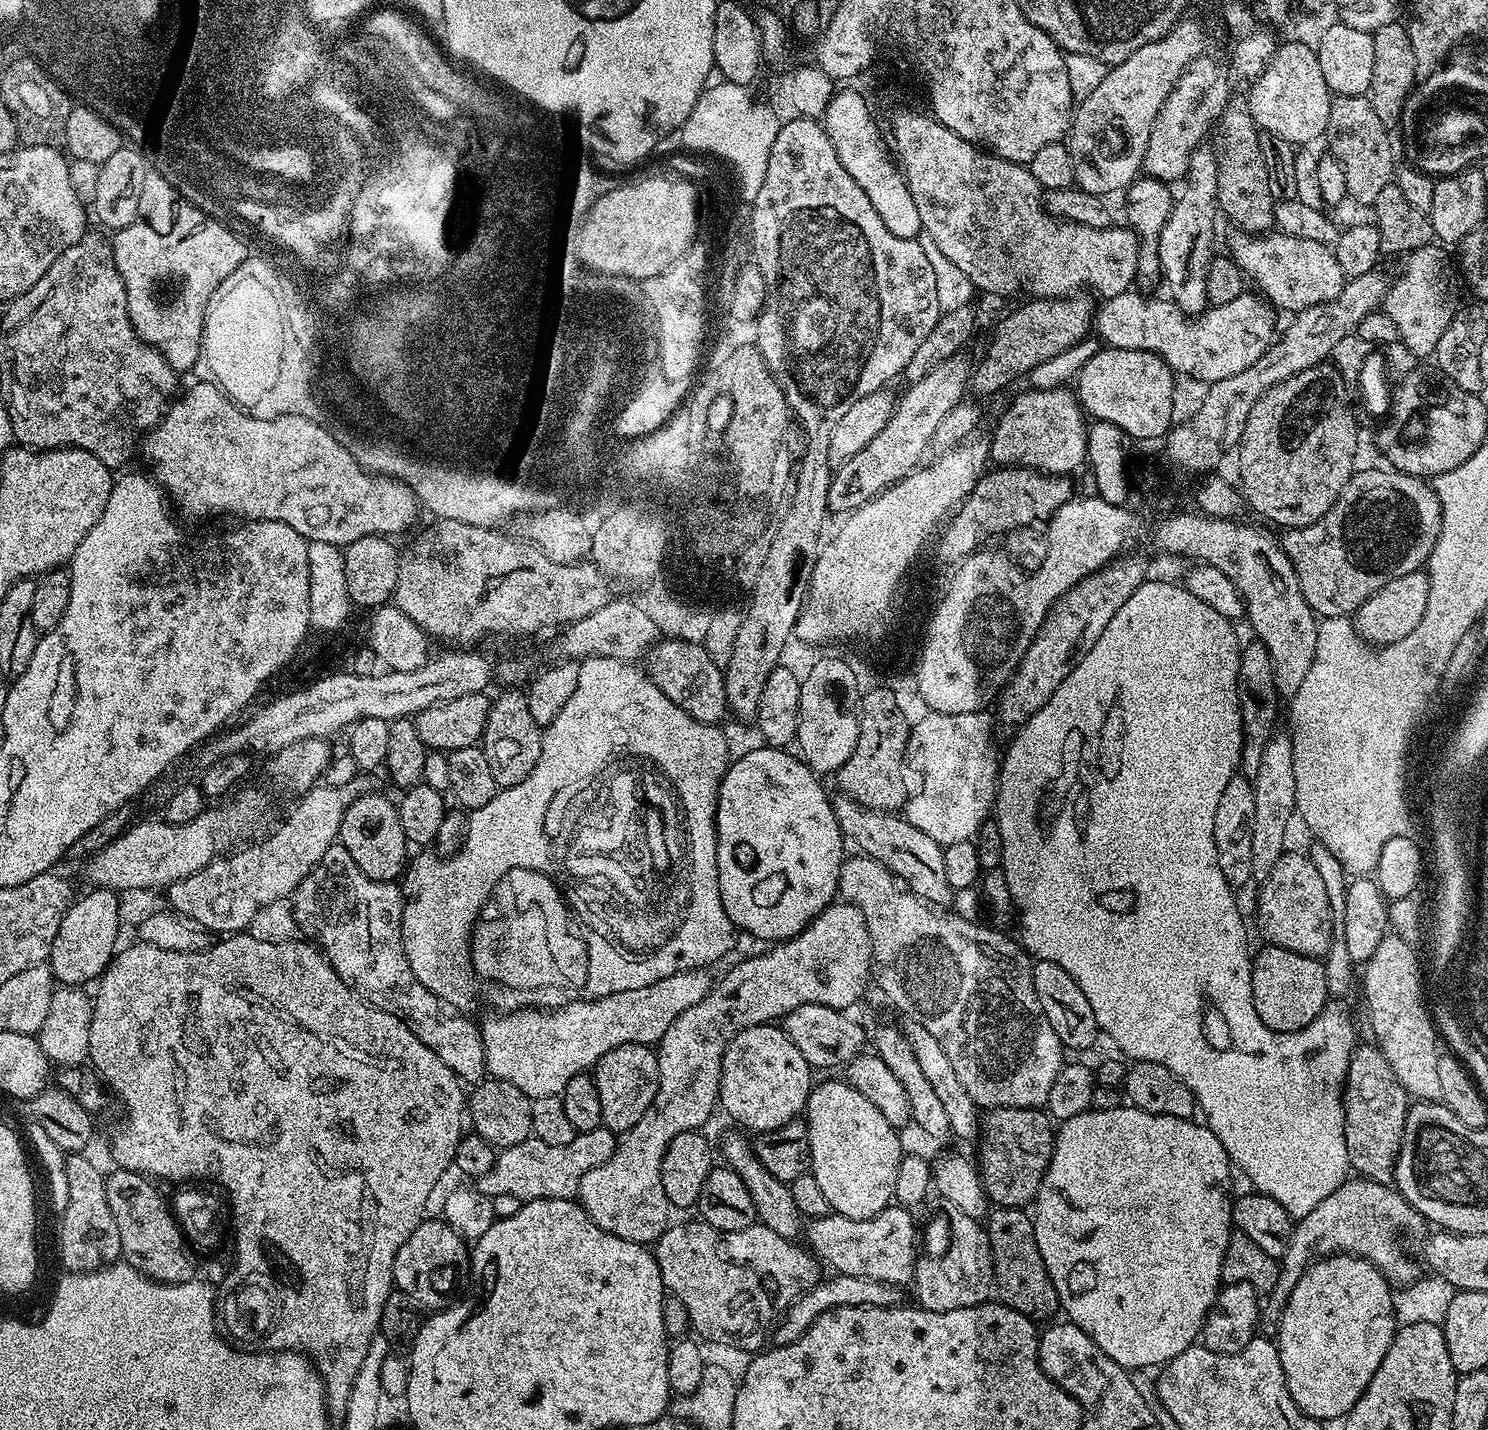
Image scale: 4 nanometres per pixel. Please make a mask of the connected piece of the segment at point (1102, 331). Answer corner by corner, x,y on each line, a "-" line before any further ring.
1129,290
1117,296
1107,297
1103,301
1104,305
1101,308
1099,305
1095,309
1094,332
1105,340
1103,343
1109,348
1153,352
1155,356
1163,358
1173,373
1192,376
1212,386
1217,380
1242,374
1242,370
1254,366
1274,343
1277,313
1271,304
1265,302
1259,295
1256,296
1251,294
1239,296
1234,298
1234,302
1226,302
1226,306
1209,307
1193,318
1184,315
1182,310
1168,298
1151,300
1148,296
1139,296
1136,290

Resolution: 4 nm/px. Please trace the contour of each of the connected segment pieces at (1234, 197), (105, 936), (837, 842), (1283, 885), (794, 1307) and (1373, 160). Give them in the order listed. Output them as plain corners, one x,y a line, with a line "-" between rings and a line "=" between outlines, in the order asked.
1233,93
1214,125
1212,151
1216,155
1217,209
1232,220
1237,229
1253,234
1264,234
1273,229
1276,201
1270,194
1266,164
1261,160
1258,144
1259,129
1249,112
1247,95
=
93,887
84,897
77,899
69,908
58,926
58,934
54,938
54,946
50,957
50,967
53,976
64,986
88,986
88,983
99,981
108,969
108,963
118,951
116,939
120,936
120,900
111,888
=
759,746
753,752
745,754
741,760
733,759
724,774
724,781
720,783
720,793
716,796
716,865
718,866
718,886
722,906
730,918
730,922
741,933
749,932
760,940
767,942
779,942
789,940
791,936
798,933
813,920
816,915
829,904
837,899
840,886
840,868
844,865
846,851
844,844
846,838
841,834
838,826
838,818
834,818
832,801
829,793
824,793
824,788
819,784
817,773
813,772
803,759
791,756
791,751
771,746
=
1285,851
1267,880
1259,885
1260,905
1256,908
1256,924
1265,945
1294,950
1303,956
1327,957
1332,948
1332,911
1326,886
1314,866
1311,855
=
832,1274
829,1277
829,1280
827,1277
815,1288
806,1290
782,1313
778,1323
770,1332
770,1340
773,1345
779,1346
794,1342
828,1308
894,1308
899,1307
905,1301
903,1300
904,1290
899,1285
878,1282
877,1279
868,1279
858,1275
=
1333,95
1326,141
1332,147
1329,148
1331,156
1337,160
1345,174
1347,195
1364,206
1371,206
1380,191
1387,184
1393,183
1392,140
1388,134
1389,129
1374,114
1367,95

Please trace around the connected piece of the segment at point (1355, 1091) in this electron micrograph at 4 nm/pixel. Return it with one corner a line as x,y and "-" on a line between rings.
1372,1042
1361,1043
1348,1067
1344,1101
1346,1154
1351,1171
1357,1177
1383,1184
1393,1175
1409,1107
1408,1091
1398,1082
1383,1050

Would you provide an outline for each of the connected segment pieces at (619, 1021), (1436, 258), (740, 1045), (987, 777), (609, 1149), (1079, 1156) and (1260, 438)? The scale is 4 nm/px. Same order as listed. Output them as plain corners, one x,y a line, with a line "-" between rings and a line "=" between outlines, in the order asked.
703,967
687,968
685,972
675,972
650,986
638,986
638,990
622,990
603,996
600,1000
575,1000
561,1008
517,1008
514,1012
492,1014
496,1016
488,1016
480,1024
487,1075
510,1082
510,1086
518,1086
518,1090
522,1090
522,1094
533,1101
547,1096
560,1096
570,1078
587,1073
610,1050
623,1044
659,1045
666,1030
670,1030
670,1022
674,1022
682,1010
690,1010
690,1006
702,1002
702,998
706,998
712,989
714,976
704,971
=
1433,242
1418,250
1407,253
1404,269
1388,285
1382,310
1394,322
1399,343
1404,344
1417,358
1431,357
1436,351
1438,341
1446,326
1455,318
1456,280
1458,272
1454,267
1453,257
1443,252
1439,243
=
775,1023
750,1026
739,1032
724,1052
718,1104
741,1124
741,1129
769,1132
797,1119
807,1109
808,1095
814,1087
812,1076
813,1068
802,1058
798,1046
790,1042
783,1027
=
987,711
963,712
962,714
942,714
941,712
932,712
924,714
920,721
911,725
908,733
908,750
906,753
906,768
910,773
910,791
907,800
904,802
902,815
905,820
910,822
910,826
918,826
918,830
922,830
922,834
926,834
930,838
934,838
934,842
940,845
953,844
954,842
966,842
972,840
976,835
976,831
989,819
990,813
993,811
996,802
996,785
1000,774
1001,757
996,756
996,744
992,741
992,720
988,717
=
603,1126
589,1132
577,1132
575,1138
566,1142
566,1146
550,1146
541,1140
529,1138
509,1148
499,1149
494,1166
490,1166
486,1174
475,1177
474,1187
487,1196
512,1194
523,1202
571,1200
579,1193
586,1173
610,1159
617,1143
617,1133
=
1121,1106
1114,1110
1098,1110
1092,1108
1085,1112
1079,1112
1074,1117
1063,1121
1055,1129
1054,1143
1052,1146
1052,1157
1048,1163
1046,1174
1042,1178
1042,1182
1038,1186
1038,1194
1034,1201
1034,1209
1031,1213
1032,1225
1034,1226
1034,1238
1038,1242
1038,1250
1042,1254
1042,1262
1046,1266
1046,1270
1052,1279
1054,1290
1060,1299
1060,1308
1065,1312
1067,1319
1078,1325
1086,1334
1090,1334
1090,1338
1094,1338
1094,1342
1098,1342
1098,1346
1102,1350
1106,1350
1106,1354
1110,1354
1110,1358
1114,1358
1120,1367
1127,1370
1152,1370
1155,1364
1163,1366
1169,1360
1173,1360
1178,1354
1182,1354
1186,1349
1193,1347
1197,1343
1198,1337
1204,1330
1204,1319
1208,1317
1208,1312
1212,1309
1212,1304
1216,1301
1216,1296
1221,1290
1222,1281
1220,1275
1222,1274
1222,1258
1226,1254
1226,1246
1230,1242
1234,1231
1232,1222
1232,1201
1234,1199
1234,1191
1232,1192
1232,1172
1234,1173
1234,1165
1228,1158
1228,1152
1222,1146
1222,1142
1218,1142
1218,1138
1213,1134
1211,1128
1207,1123
1199,1122
1195,1124
1195,1119
1189,1118
1183,1120
1177,1116
1155,1116
1152,1113
1143,1112
1140,1108
1133,1106
=
1325,362
1310,366
1310,370
1302,370
1272,388
1267,388
1258,402
1254,402
1254,408
1250,410
1240,435
1238,484
1247,507
1253,508
1258,515
1281,524
1281,529
1284,530
1305,528
1318,522
1318,518
1322,518
1322,514
1334,506
1338,494
1342,494
1354,471
1352,455
1356,452
1356,416
1348,401
1348,388
1344,385
1339,370
1332,364
1336,365

